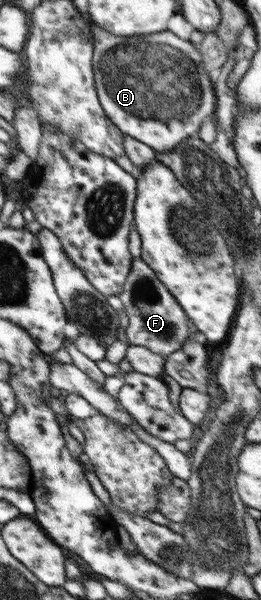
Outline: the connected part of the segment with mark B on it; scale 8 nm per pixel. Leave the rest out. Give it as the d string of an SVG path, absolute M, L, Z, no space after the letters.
M91 23L91 31L94 43L94 84L97 95L106 116L124 135L146 143L154 151L168 153L183 140L196 135L202 123L215 112L217 108L215 92L203 67L202 55L196 44L183 40L172 32L124 38L106 32L94 23Z

